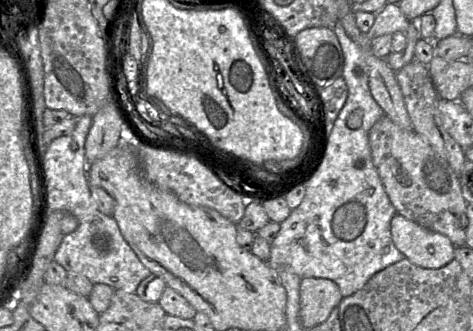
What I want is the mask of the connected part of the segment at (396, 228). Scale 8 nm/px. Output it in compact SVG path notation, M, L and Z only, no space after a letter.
M398 213L391 219L390 229L396 248L414 265L439 269L454 259L456 247L448 237L428 230Z

